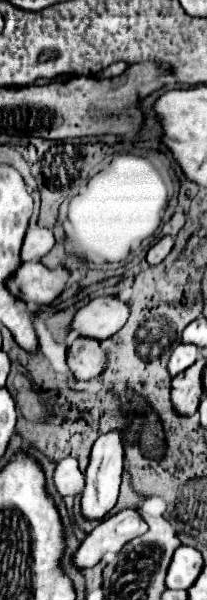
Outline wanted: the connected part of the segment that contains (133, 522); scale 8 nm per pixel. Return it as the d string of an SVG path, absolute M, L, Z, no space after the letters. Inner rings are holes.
M134 508L122 510L106 520L102 520L90 536L84 538L80 548L72 556L72 566L76 570L92 568L100 562L106 552L120 552L126 542L136 536L142 536L148 530L148 524L138 516Z

